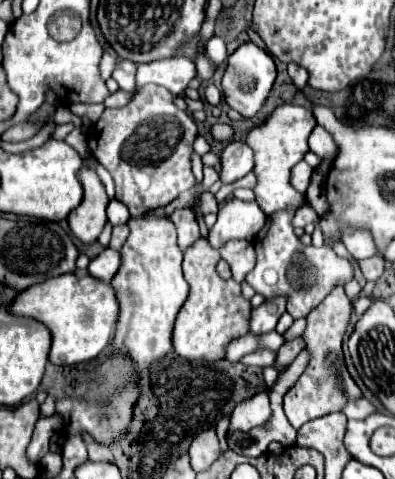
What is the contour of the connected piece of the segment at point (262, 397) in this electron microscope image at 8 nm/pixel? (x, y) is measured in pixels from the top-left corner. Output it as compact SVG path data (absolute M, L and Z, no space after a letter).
M268 390L258 392L256 396L240 402L230 420L230 432L232 430L242 430L250 432L256 426L264 426L272 418L272 408L270 408L270 396Z

